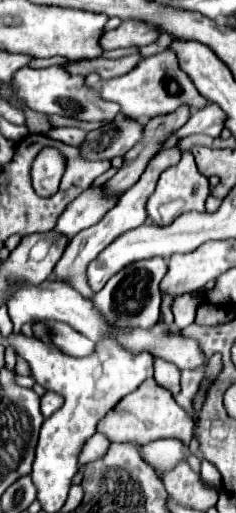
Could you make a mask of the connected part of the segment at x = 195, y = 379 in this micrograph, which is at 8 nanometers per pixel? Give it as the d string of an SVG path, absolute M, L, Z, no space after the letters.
M189 370L189 372L181 372L181 394L175 396L175 400L181 404L181 408L185 408L191 416L193 416L193 408L191 408L191 400L195 396L195 392L199 390L199 382L203 380L205 370Z

